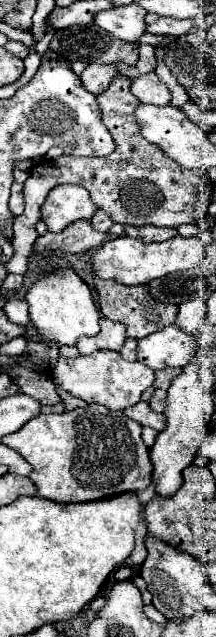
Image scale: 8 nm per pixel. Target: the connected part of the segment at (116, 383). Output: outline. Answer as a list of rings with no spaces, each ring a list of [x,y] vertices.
[[[101,349],[99,353],[79,355],[75,359],[59,357],[57,367],[53,367],[51,371],[51,377],[55,385],[59,385],[69,395],[83,399],[85,403],[99,403],[107,409],[125,411],[127,407],[133,407],[141,401],[141,393],[153,385],[155,373],[139,361],[125,361],[117,351]]]

